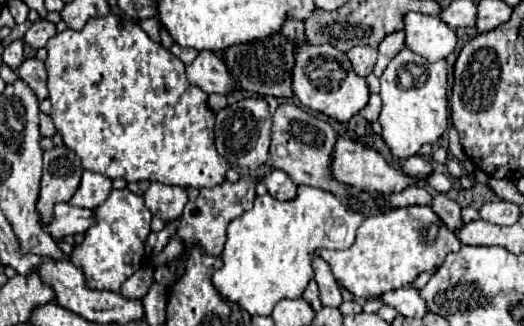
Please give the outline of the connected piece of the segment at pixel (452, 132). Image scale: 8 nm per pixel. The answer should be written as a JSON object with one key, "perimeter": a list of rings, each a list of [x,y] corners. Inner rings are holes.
{"perimeter":[[[451,127],[448,132],[449,136],[449,152],[460,162],[467,159],[467,156],[463,150],[463,147],[459,140],[459,134],[454,127]]]}

